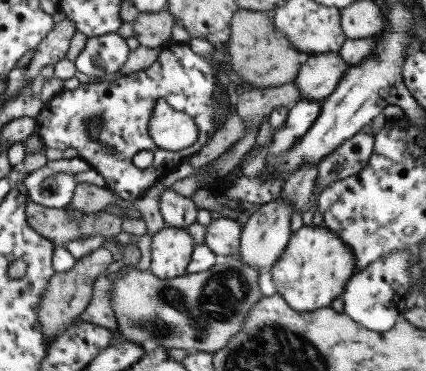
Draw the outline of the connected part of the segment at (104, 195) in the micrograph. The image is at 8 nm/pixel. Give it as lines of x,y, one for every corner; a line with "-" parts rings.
80,183
74,188
68,207
89,215
104,210
107,204
116,204
122,208
135,209
131,201
122,200
104,187
90,183

